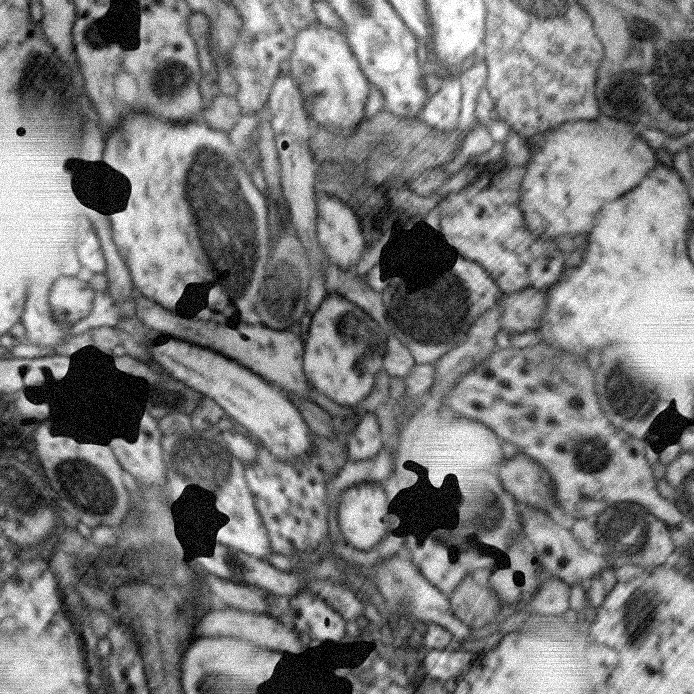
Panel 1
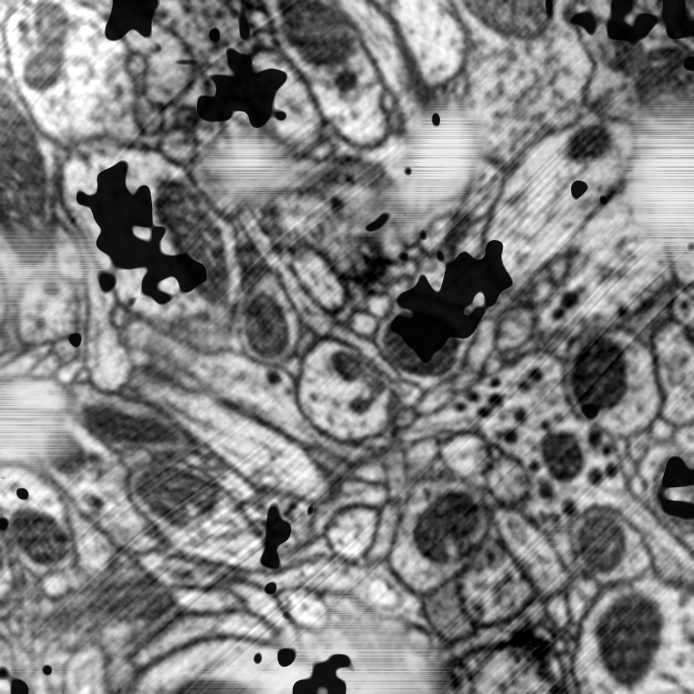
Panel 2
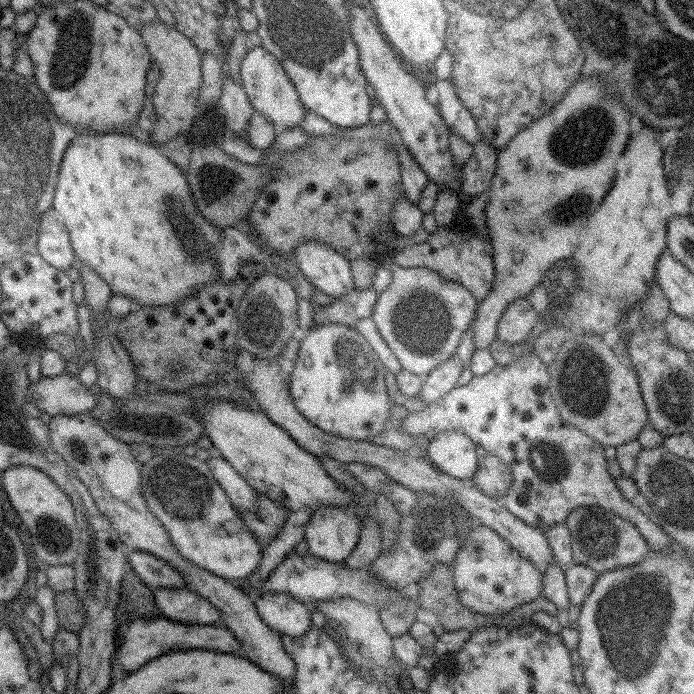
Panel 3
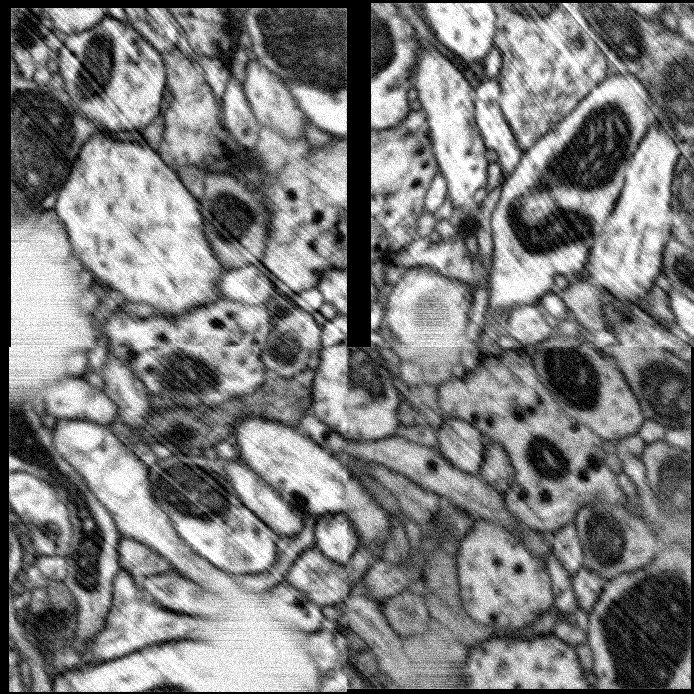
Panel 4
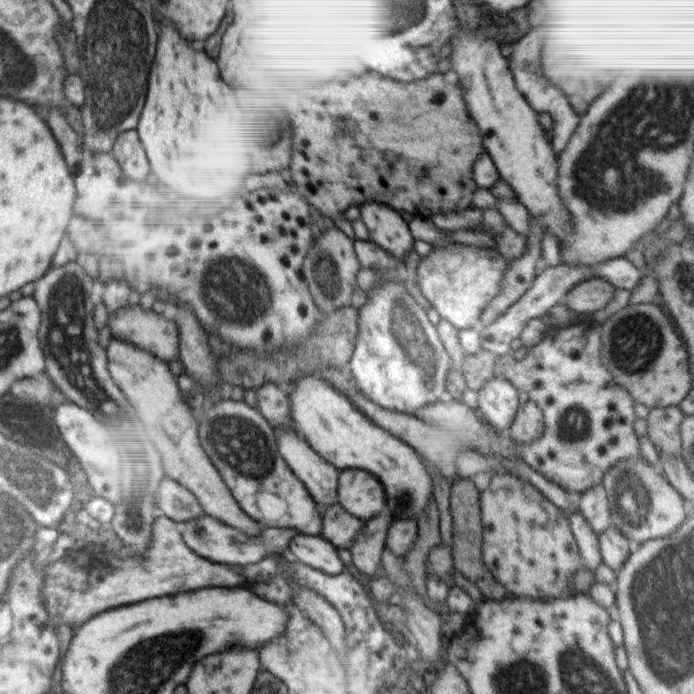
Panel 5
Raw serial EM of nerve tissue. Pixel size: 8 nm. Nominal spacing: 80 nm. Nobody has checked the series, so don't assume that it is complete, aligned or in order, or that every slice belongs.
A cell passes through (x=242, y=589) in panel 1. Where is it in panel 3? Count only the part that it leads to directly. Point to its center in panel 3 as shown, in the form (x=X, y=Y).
(x=180, y=605)

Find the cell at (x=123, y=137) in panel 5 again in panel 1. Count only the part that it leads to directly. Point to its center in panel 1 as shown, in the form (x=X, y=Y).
(x=89, y=249)

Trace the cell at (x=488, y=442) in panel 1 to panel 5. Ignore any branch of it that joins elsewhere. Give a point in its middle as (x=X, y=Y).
(x=498, y=404)

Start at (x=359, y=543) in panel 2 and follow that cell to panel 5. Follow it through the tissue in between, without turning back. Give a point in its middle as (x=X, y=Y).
(x=360, y=494)

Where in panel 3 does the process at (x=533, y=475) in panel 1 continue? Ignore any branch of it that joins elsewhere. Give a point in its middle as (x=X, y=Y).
(x=493, y=476)

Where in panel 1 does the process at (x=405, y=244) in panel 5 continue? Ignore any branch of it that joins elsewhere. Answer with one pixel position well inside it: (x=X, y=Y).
(x=338, y=229)

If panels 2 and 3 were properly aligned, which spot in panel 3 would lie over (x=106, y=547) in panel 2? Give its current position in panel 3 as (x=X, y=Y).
(x=115, y=544)

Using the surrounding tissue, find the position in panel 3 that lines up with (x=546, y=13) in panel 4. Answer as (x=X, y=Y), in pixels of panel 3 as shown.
(x=511, y=7)

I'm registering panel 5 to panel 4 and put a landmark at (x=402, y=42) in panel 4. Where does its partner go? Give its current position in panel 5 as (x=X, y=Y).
(x=430, y=0)

